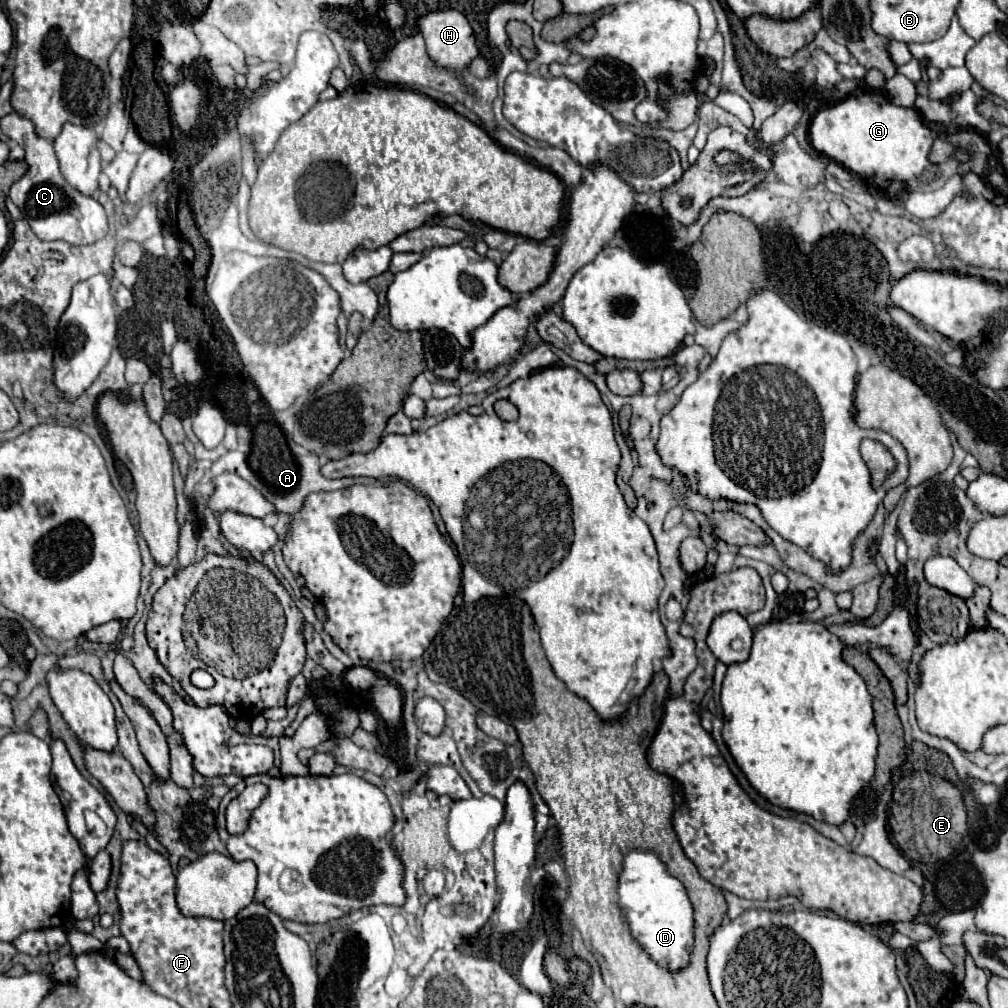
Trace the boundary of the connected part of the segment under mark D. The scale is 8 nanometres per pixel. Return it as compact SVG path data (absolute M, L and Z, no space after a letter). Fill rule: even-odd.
M628 852L618 884L618 904L626 912L626 920L632 936L642 948L670 970L678 970L688 964L692 942L694 942L694 918L692 906L680 880L670 876L664 864L652 852Z

